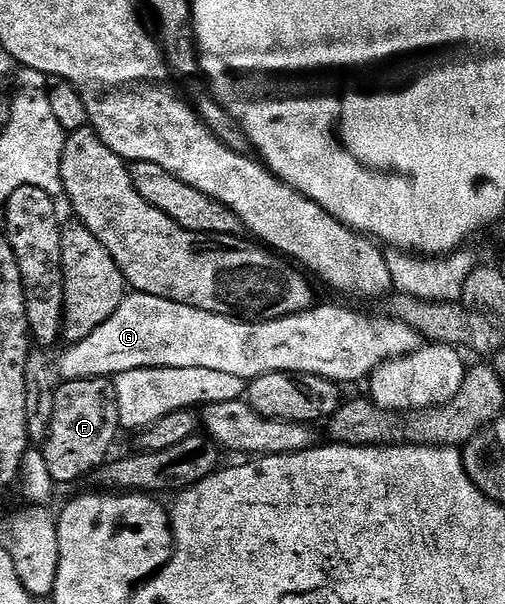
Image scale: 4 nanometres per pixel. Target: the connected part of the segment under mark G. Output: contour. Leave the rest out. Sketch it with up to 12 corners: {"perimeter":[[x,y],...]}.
{"perimeter":[[131,292],[57,358],[68,383],[141,368],[370,379],[425,342],[316,304],[244,322]]}

